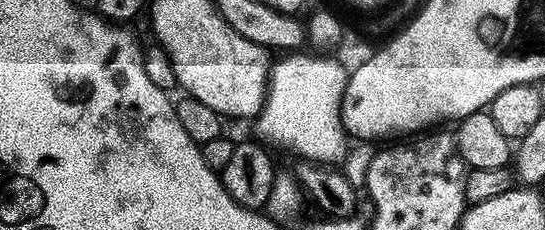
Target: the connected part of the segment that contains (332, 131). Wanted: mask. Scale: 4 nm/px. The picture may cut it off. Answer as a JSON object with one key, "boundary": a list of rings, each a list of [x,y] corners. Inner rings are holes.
{"boundary":[[[286,54],[282,61],[275,63],[270,70],[270,87],[266,94],[266,104],[257,117],[256,123],[262,131],[263,141],[271,140],[278,148],[287,148],[295,152],[295,157],[313,160],[315,164],[334,166],[347,155],[348,133],[342,125],[341,104],[344,98],[348,77],[348,68],[338,60],[325,60],[322,54],[314,56],[298,56],[302,54]]]}

